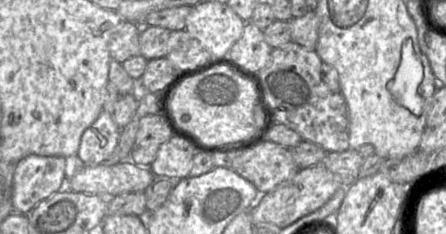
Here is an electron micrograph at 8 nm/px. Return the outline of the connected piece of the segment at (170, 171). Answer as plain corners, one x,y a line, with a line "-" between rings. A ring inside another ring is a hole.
171,137
162,143
150,166
155,179
179,179
189,177
196,152
189,142

